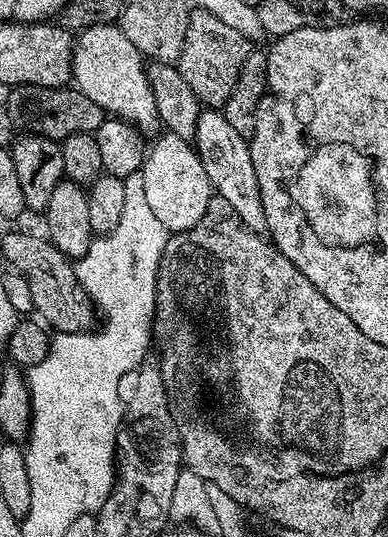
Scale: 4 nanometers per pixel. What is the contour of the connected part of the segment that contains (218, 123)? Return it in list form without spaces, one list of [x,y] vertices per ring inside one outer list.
[[[207,108],[199,113],[193,145],[204,164],[212,191],[221,198],[225,198],[225,202],[237,211],[237,216],[245,222],[245,226],[254,233],[264,235],[267,232],[268,223],[265,221],[264,203],[261,202],[257,172],[253,167],[248,139],[225,121],[222,111]]]

